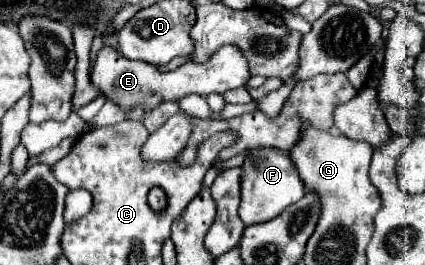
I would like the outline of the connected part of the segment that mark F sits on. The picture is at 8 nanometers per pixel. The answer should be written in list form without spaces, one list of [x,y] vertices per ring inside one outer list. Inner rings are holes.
[[[255,148],[243,162],[243,182],[241,182],[241,206],[239,218],[245,226],[253,226],[259,222],[269,222],[279,216],[287,206],[299,202],[305,196],[303,180],[291,162],[289,152],[277,148]]]

